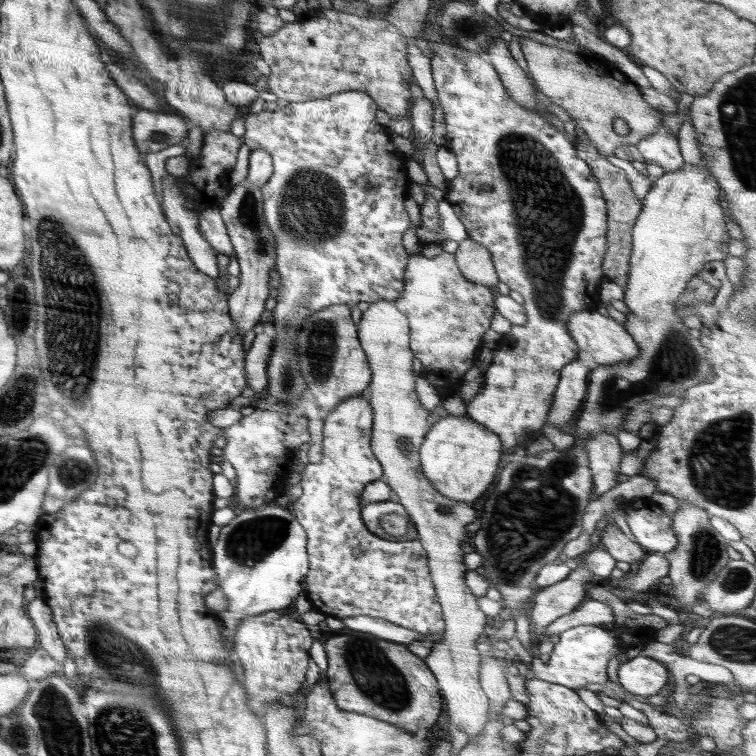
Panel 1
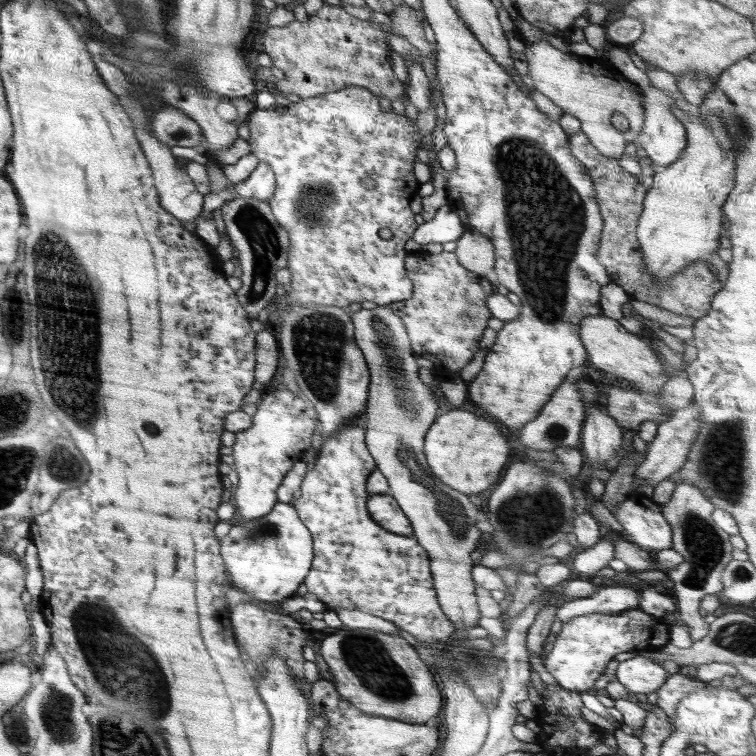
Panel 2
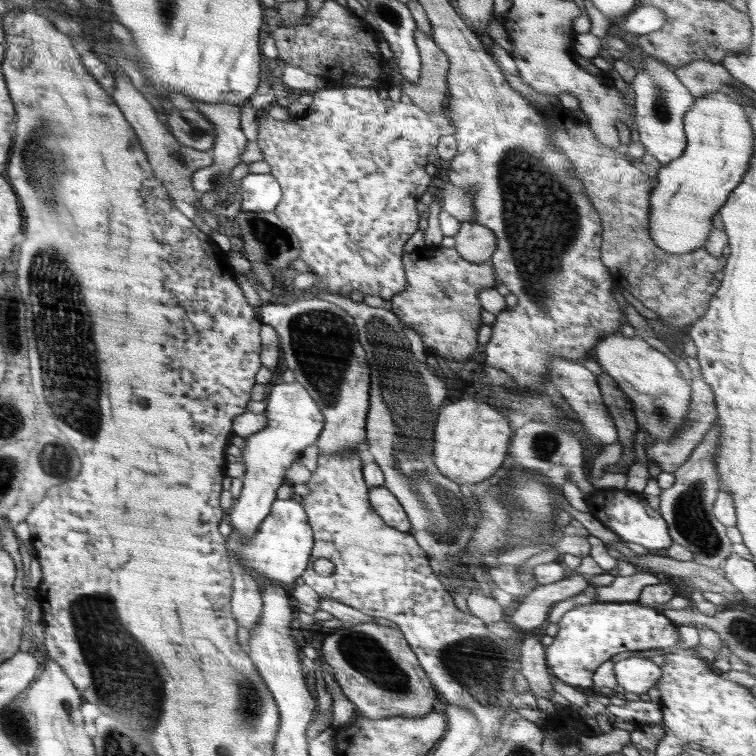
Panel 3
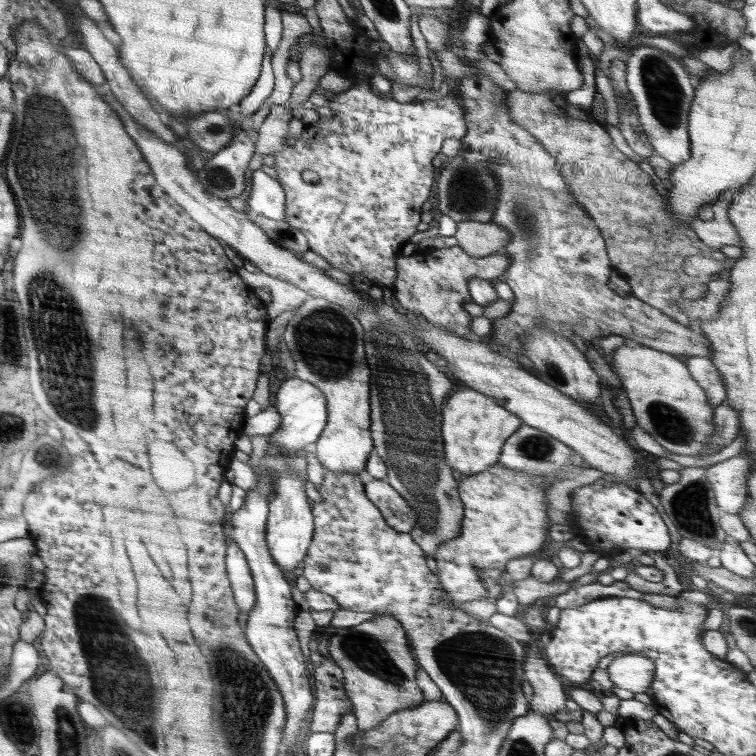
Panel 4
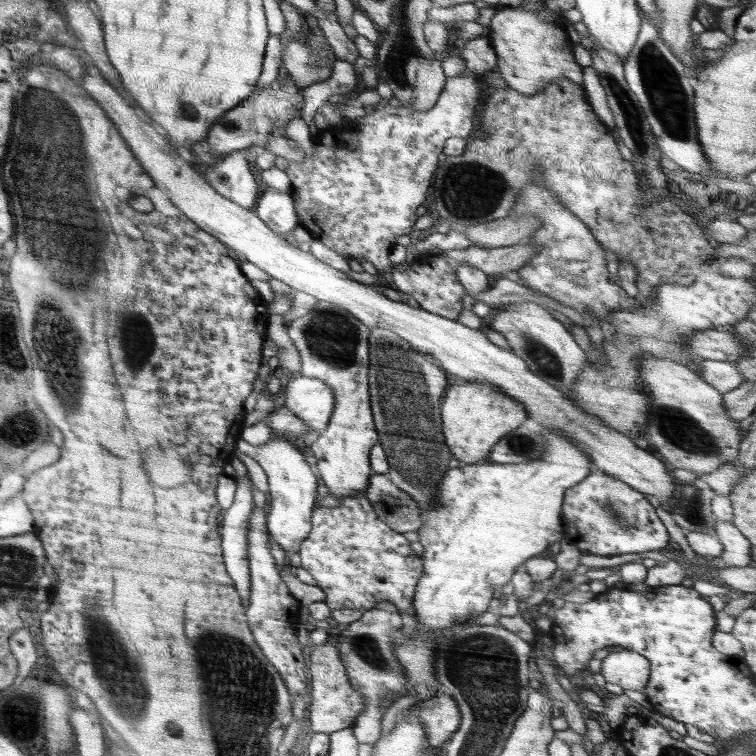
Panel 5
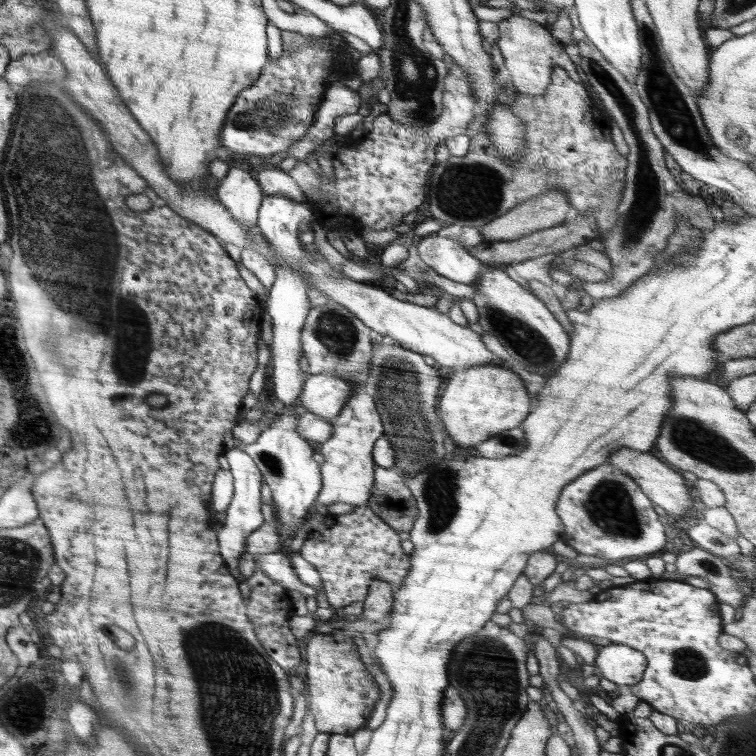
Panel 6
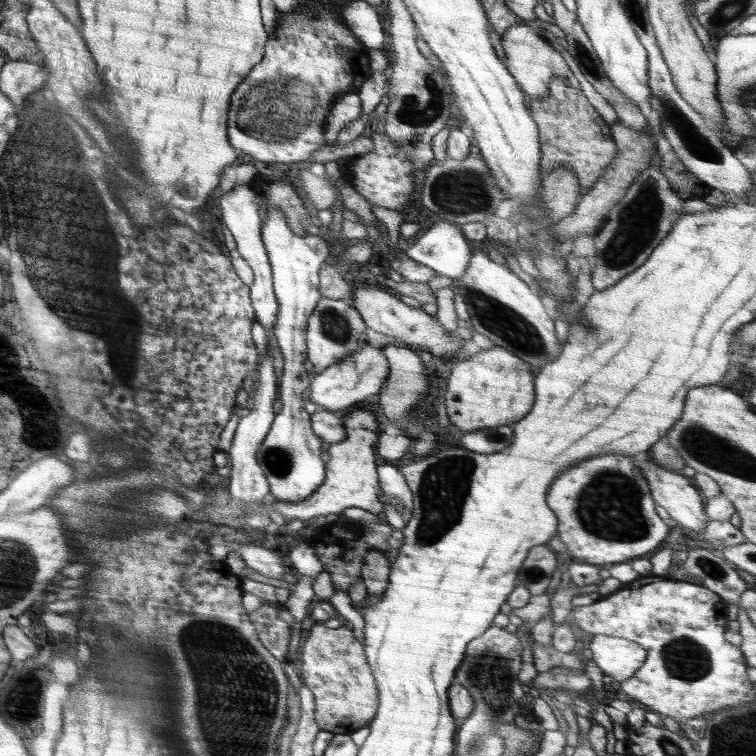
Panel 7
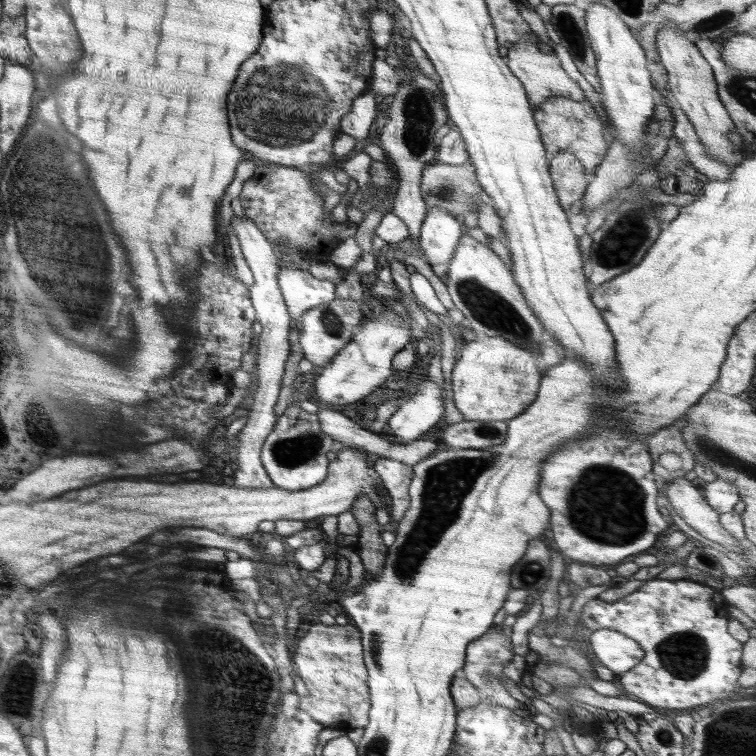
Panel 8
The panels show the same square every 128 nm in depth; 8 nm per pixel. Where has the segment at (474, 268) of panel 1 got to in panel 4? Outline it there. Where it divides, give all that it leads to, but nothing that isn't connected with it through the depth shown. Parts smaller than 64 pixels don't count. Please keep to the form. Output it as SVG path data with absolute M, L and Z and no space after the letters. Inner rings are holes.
M465 220L457 223L453 237L464 252L481 257L502 251L512 240L512 233L492 221Z

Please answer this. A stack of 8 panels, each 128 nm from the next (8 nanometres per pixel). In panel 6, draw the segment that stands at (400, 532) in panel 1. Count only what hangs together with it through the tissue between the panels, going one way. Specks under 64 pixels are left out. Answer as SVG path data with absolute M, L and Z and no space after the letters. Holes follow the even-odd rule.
M375 465L374 486L372 496L368 500L368 506L385 524L398 532L409 533L419 513L416 500L411 490L405 485L405 479L394 468L386 469L378 465Z

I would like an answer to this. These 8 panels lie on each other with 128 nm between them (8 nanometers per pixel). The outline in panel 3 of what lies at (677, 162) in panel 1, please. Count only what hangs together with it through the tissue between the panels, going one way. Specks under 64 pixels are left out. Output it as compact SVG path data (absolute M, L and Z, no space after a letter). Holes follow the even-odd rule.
M647 56L635 70L634 81L630 84L635 96L635 123L638 127L640 141L646 152L656 157L660 163L667 165L680 158L687 145L683 119L694 105L694 95L675 76L668 64Z

